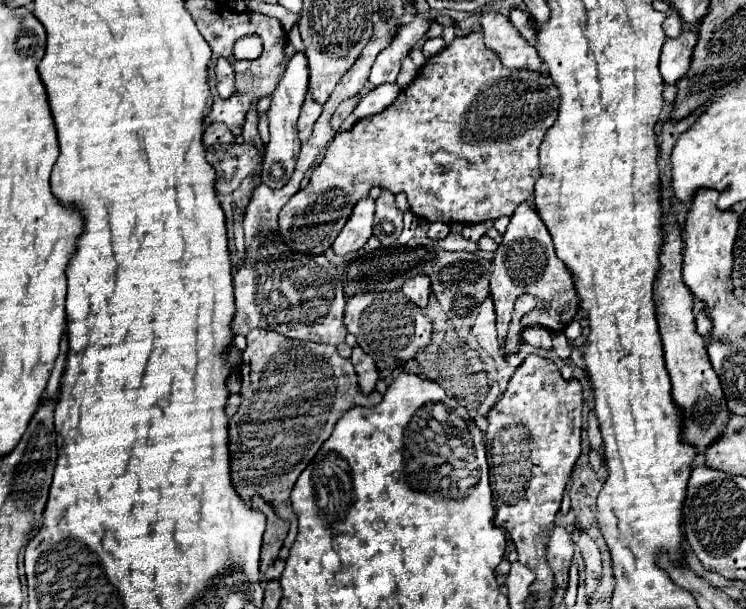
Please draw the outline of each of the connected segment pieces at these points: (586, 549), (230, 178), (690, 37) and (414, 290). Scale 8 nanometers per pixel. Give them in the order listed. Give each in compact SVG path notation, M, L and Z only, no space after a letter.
M579 532L575 544L583 552L583 560L585 560L585 580L591 582L593 586L597 586L599 580L601 580L601 552L599 552L597 544L585 532Z
M227 144L207 148L207 162L217 172L215 190L219 194L231 194L239 188L243 178L247 178L259 164L261 152L253 144Z
M683 30L679 38L667 40L661 50L661 74L665 84L679 82L687 72L693 56L697 36L691 30Z
M417 274L417 276L409 278L409 280L405 280L401 292L409 300L413 300L419 308L425 308L427 302L429 302L429 292L431 292L429 290L429 278L425 274Z

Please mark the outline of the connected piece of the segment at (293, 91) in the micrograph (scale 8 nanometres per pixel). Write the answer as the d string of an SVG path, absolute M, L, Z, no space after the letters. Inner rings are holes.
M297 52L293 58L289 58L285 74L279 82L279 86L273 92L273 102L271 108L267 112L269 116L269 132L271 138L267 142L265 148L265 156L263 156L263 172L261 172L261 180L263 184L267 184L269 188L283 188L283 184L289 182L289 178L295 172L295 164L299 158L299 150L301 150L301 142L297 138L297 118L305 100L305 94L309 90L309 68L307 68L307 56Z

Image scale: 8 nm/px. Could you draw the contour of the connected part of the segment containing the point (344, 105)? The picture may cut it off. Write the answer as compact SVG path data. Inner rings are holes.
M355 96L355 98L349 98L349 100L345 100L345 102L341 102L339 104L339 108L335 110L335 116L331 118L331 126L333 128L337 128L339 130L339 126L341 126L341 122L357 108L357 104L359 104L359 100L361 100L361 96Z

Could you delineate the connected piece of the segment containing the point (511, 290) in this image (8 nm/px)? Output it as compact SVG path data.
M531 202L519 204L515 214L511 216L509 228L503 234L503 240L501 240L499 248L495 250L495 258L493 258L491 298L495 304L495 312L497 312L497 340L499 340L501 358L507 356L507 352L503 352L503 338L507 336L513 304L521 294L531 294L549 304L547 310L529 312L527 320L523 320L521 330L531 328L531 326L541 326L541 328L547 328L549 332L563 332L579 308L579 296L575 292L573 274L557 258L551 236L545 228L543 220L537 216L537 210L533 208Z

